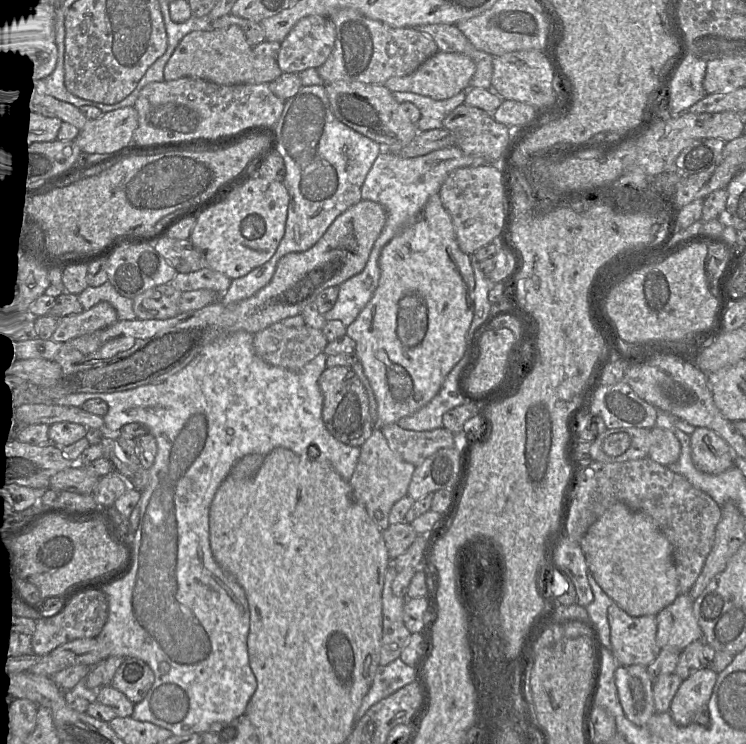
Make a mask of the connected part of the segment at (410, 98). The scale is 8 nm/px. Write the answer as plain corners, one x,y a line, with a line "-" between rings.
465,90
448,99
434,100
412,92
392,92
398,103
411,102
418,107
421,116
416,127
419,131
443,128
443,120
457,106
465,102
466,93

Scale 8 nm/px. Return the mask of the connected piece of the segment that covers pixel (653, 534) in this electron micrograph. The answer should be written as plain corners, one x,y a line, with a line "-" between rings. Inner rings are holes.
616,503
588,529
580,546
598,584
631,616
657,615
679,595
672,546
646,513

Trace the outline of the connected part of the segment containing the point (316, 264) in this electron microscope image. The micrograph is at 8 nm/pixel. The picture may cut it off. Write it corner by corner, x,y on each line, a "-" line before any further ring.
361,199
336,217
324,235
311,248
303,252
291,252
282,256
270,282
247,299
229,305
223,305
216,301
201,309
179,313
164,320
138,318
118,320
106,328
64,342
55,360
61,368
59,378
51,386
41,386
39,383
28,385
26,401
53,404
54,400
69,394
112,393
147,385
154,378
181,363
188,355
195,357
205,345
221,336
239,330
256,334
284,318
299,315
305,306
314,302
318,294
324,289
339,286
364,269
385,222
386,211
381,204

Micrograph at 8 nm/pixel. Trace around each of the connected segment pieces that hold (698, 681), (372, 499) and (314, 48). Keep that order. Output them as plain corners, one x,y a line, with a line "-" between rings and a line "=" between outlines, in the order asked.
706,666
701,667
682,681
669,709
677,725
691,724
698,710
708,705
717,676
715,671
=
375,427
371,436
360,447
360,450
358,463
349,483
357,498
364,504
370,519
381,530
384,530
390,525
389,514
392,506
407,495
416,467
404,461
391,449
380,427
=
328,17
300,19
280,43
276,60
281,72
300,73
322,66
333,51
335,38
335,27

